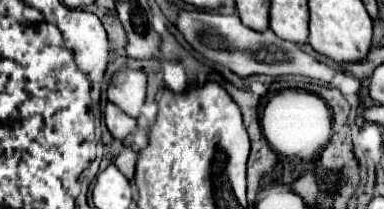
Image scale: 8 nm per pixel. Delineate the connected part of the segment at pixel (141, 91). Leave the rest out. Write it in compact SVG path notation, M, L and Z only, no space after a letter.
M134 69L118 71L108 85L108 101L120 107L128 117L138 119L146 99L146 75Z

